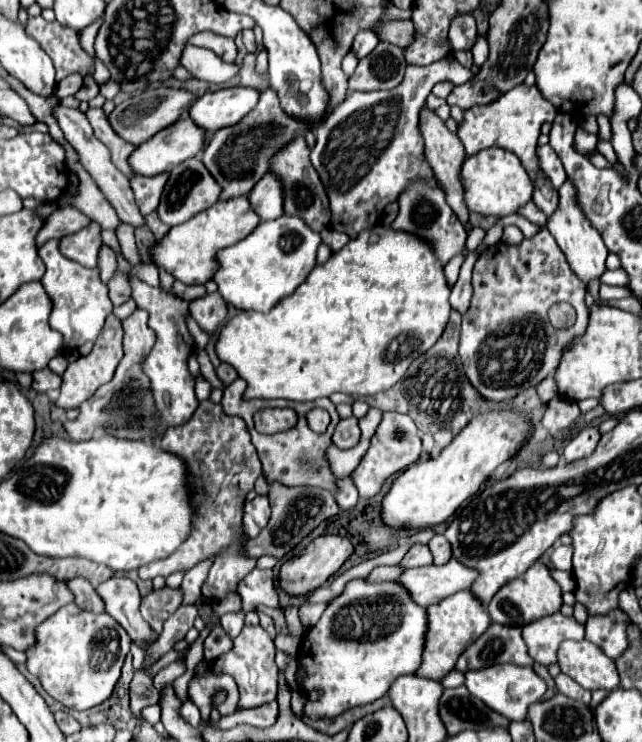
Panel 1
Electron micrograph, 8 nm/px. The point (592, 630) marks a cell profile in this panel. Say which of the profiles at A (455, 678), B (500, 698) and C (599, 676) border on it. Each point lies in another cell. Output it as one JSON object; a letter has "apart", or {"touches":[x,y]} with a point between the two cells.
{"A":"apart","B":"apart","C":{"touches":[600,648]}}

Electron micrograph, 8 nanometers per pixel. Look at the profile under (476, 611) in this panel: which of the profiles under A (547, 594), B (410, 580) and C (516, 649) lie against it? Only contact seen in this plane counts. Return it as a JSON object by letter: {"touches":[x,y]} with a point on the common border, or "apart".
{"A":{"touches":[488,614]},"B":{"touches":[447,597]},"C":{"touches":[470,645]}}

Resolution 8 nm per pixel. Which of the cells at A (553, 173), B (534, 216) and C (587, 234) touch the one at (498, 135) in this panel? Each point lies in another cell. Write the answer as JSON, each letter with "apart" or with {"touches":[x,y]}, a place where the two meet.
{"A":{"touches":[543,170]},"B":{"touches":[539,209]},"C":{"touches":[557,206]}}

